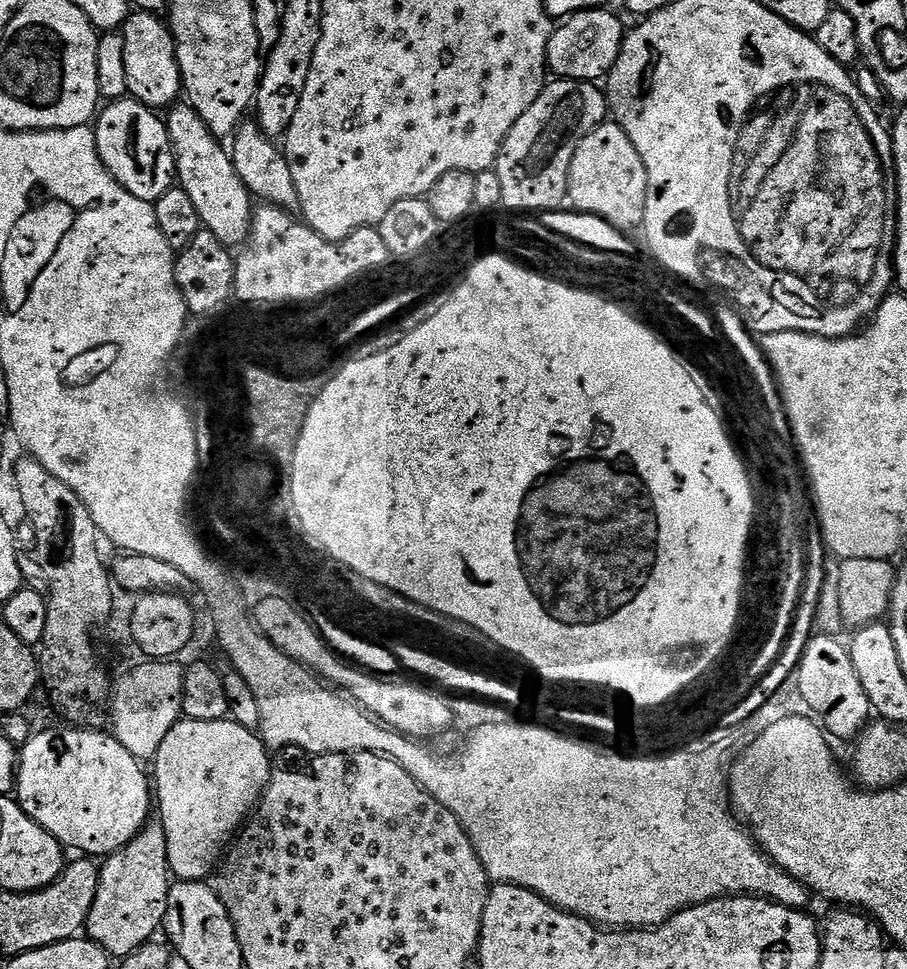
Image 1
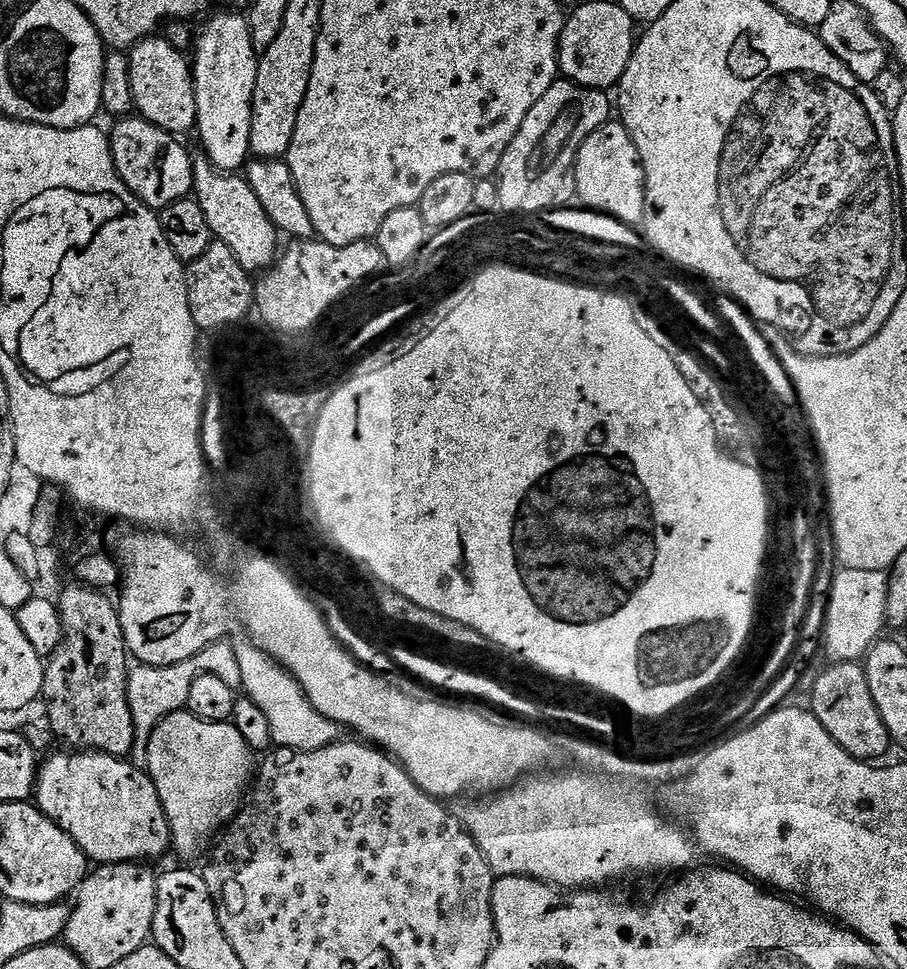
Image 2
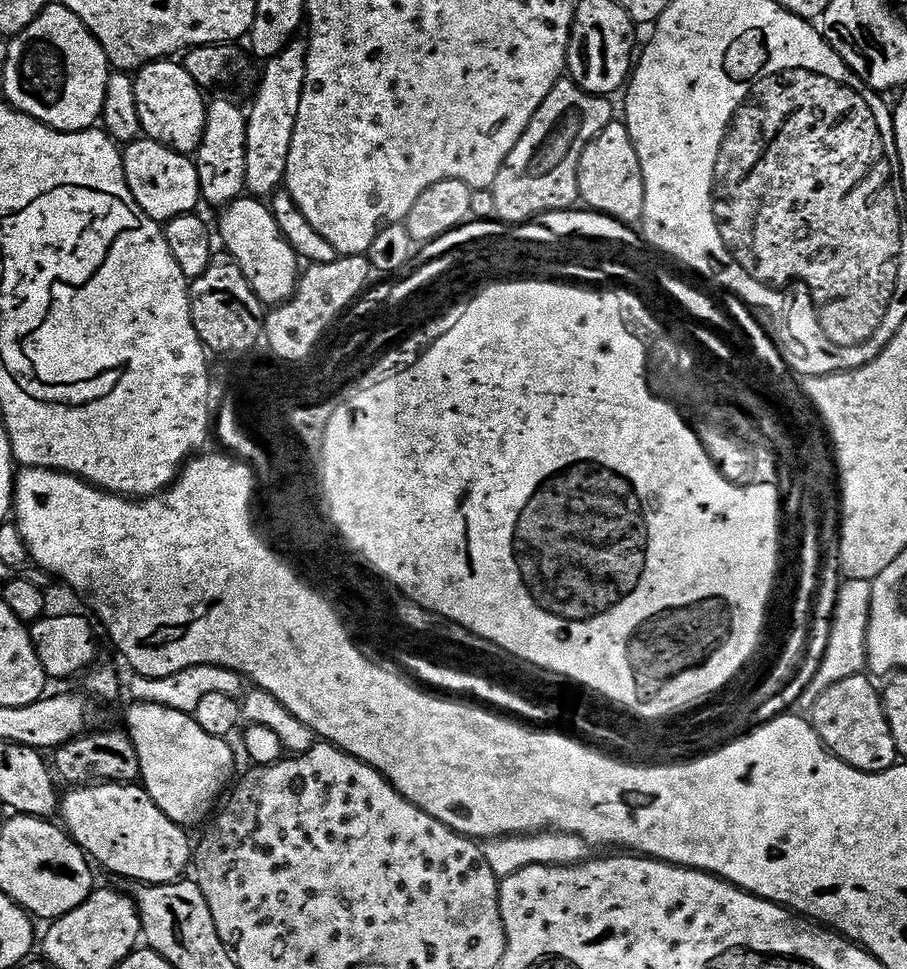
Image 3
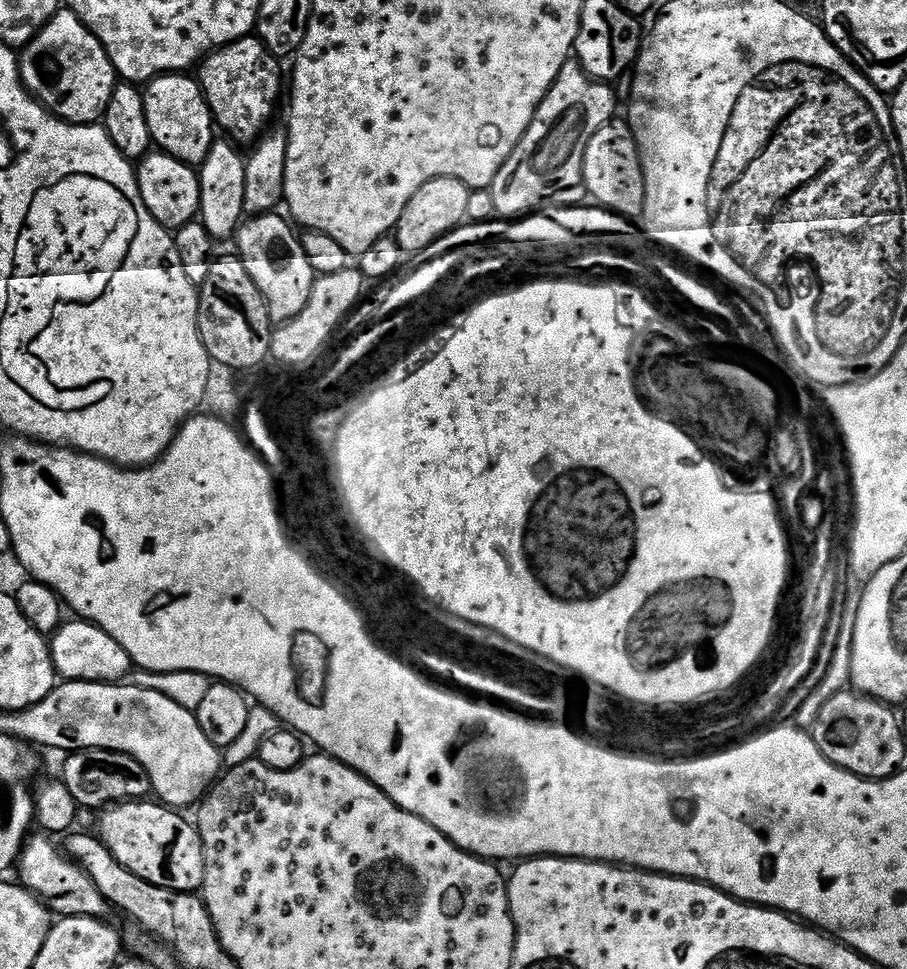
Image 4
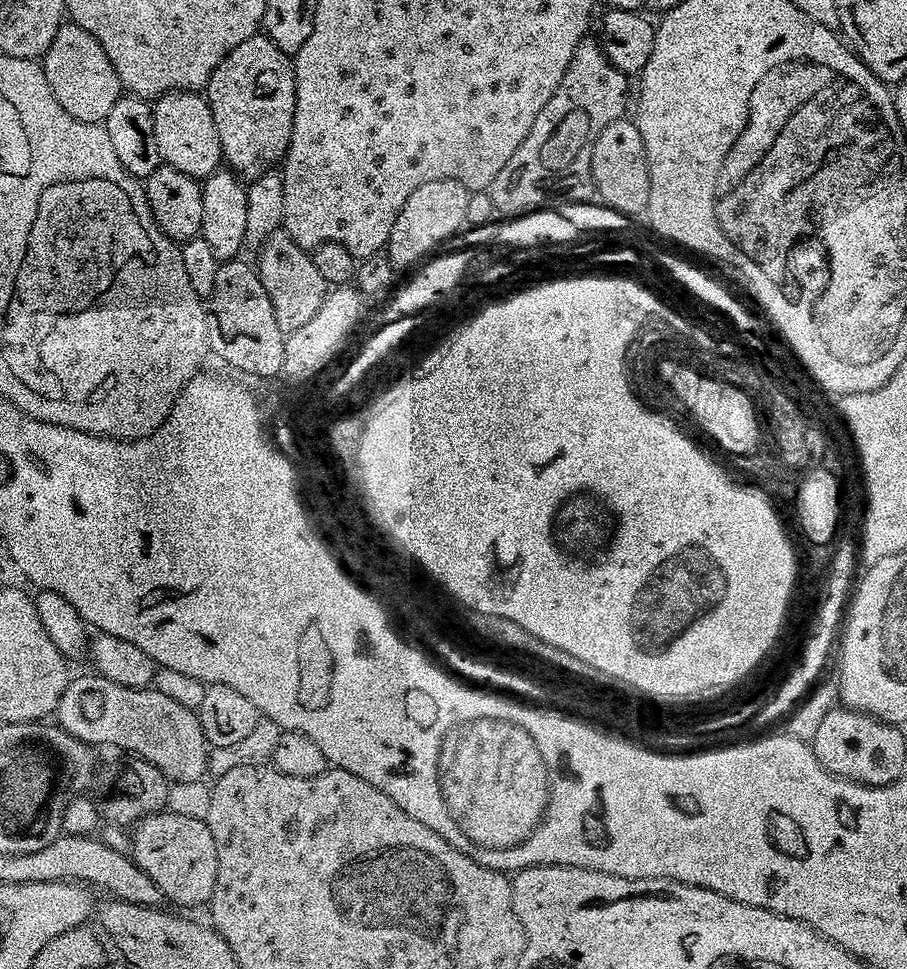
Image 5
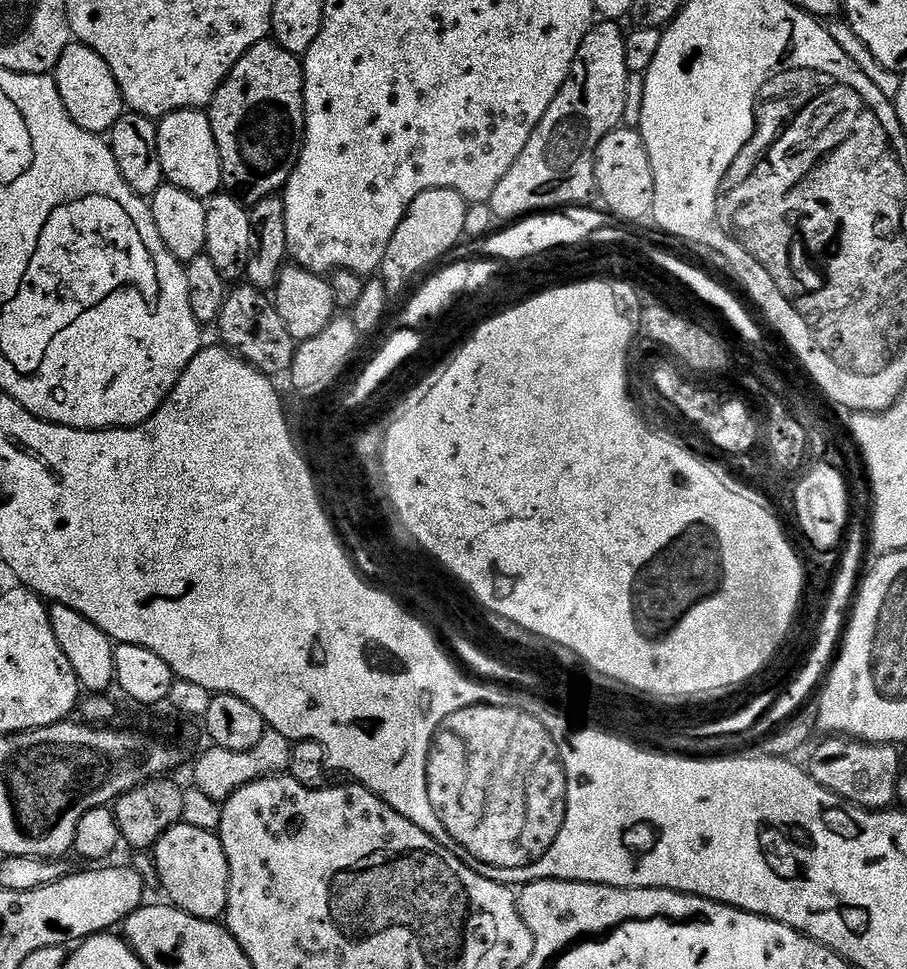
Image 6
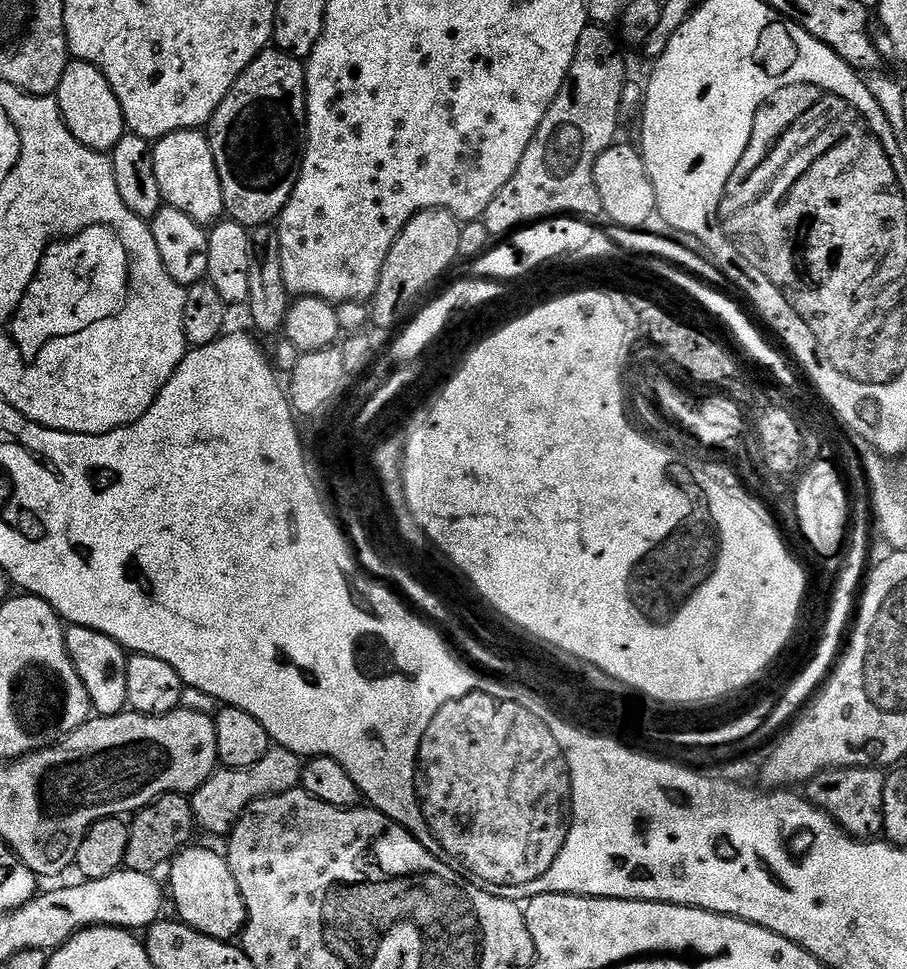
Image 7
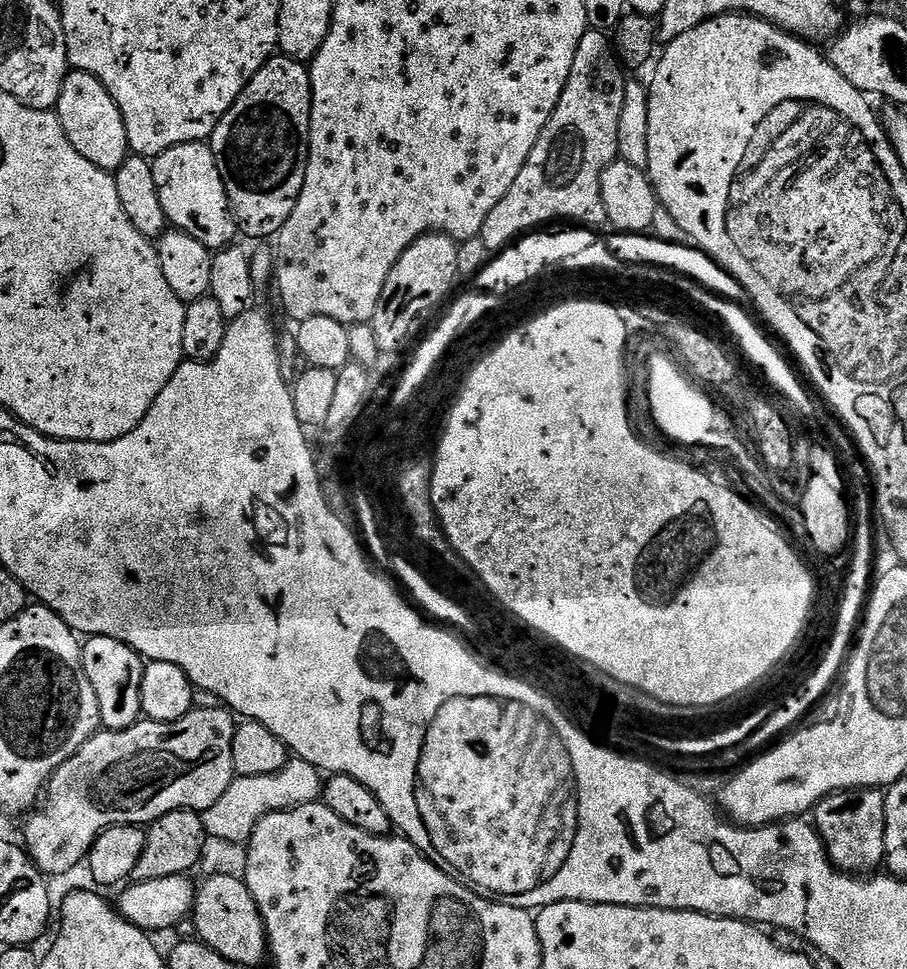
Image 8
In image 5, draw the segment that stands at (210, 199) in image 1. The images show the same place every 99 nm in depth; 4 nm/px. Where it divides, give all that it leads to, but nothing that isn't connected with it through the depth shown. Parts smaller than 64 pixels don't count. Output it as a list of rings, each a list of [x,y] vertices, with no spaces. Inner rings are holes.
[[[283,230],[274,233],[263,248],[259,256],[258,271],[260,281],[266,286],[266,294],[270,294],[274,318],[278,318],[278,326],[282,326],[285,337],[302,330],[302,326],[310,326],[330,295],[330,286],[326,278],[318,274],[315,259],[307,251],[297,247]]]

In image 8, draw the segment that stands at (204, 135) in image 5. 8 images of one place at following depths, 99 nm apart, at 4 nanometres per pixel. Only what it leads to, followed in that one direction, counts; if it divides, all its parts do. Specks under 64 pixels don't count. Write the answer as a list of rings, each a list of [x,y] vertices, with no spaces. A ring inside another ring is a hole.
[[[207,143],[174,146],[152,160],[152,169],[154,186],[158,186],[158,199],[162,202],[162,210],[166,210],[166,218],[175,231],[190,234],[190,238],[198,238],[202,246],[213,250],[226,248],[236,240],[238,231],[231,206],[228,204],[226,186],[223,184],[222,174],[219,173],[218,162],[215,161],[212,149]]]

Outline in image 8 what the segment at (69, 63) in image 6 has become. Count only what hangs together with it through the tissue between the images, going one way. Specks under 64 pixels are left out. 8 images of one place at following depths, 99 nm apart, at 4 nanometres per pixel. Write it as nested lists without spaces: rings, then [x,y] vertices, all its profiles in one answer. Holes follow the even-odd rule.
[[[69,71],[54,111],[62,122],[62,130],[66,130],[66,138],[70,138],[70,146],[74,146],[82,158],[94,162],[94,166],[115,173],[130,155],[122,110],[118,110],[114,98],[110,98],[110,90],[106,90],[106,86],[98,82],[94,74]]]

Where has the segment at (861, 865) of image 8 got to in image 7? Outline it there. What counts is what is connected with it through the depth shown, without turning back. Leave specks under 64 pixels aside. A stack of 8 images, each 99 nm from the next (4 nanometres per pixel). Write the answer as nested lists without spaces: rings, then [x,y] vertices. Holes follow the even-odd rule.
[[[829,768],[807,781],[806,798],[851,836],[870,840],[884,831],[884,778],[879,768]]]

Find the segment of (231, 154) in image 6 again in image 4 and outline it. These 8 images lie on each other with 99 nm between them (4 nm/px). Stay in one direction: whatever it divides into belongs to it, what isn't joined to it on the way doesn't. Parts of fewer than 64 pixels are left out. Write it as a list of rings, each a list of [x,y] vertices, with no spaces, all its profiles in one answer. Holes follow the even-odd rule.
[[[255,35],[244,36],[219,48],[199,65],[198,79],[206,102],[212,111],[213,121],[237,145],[255,145],[269,131],[268,123],[276,112],[280,100],[280,64]]]

